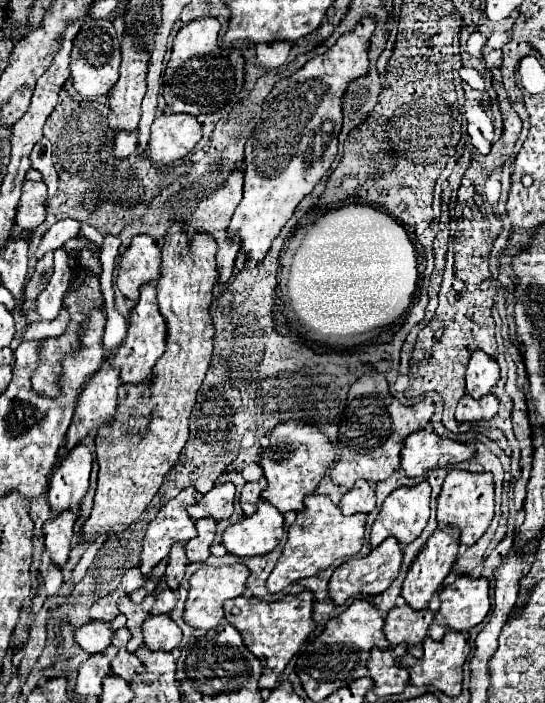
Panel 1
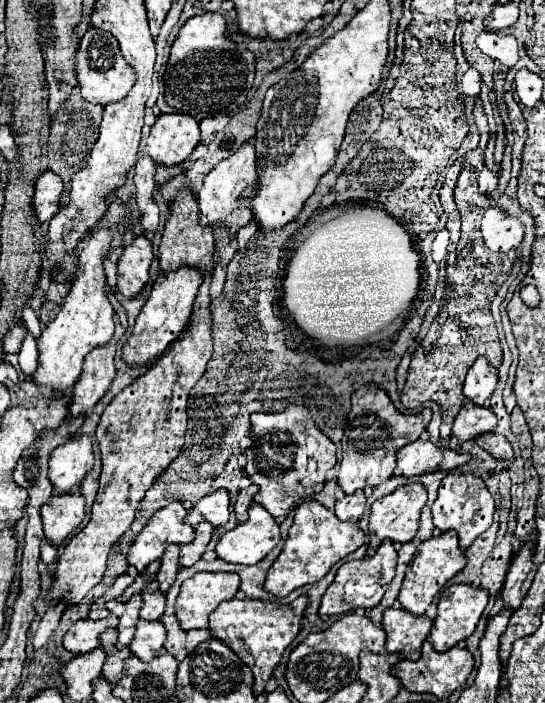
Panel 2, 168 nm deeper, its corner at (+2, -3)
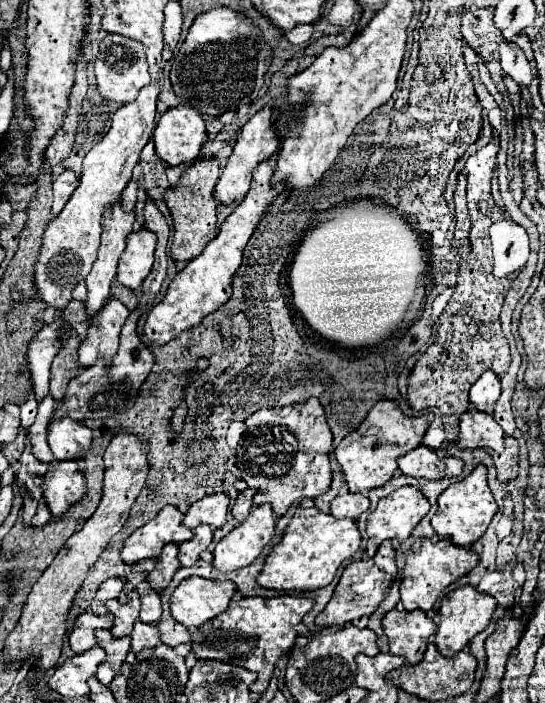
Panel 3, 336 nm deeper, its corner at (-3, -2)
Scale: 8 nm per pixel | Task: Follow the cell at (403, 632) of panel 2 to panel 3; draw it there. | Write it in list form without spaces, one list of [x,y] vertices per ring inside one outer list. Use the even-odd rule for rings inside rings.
[[[392,609],[382,619],[388,637],[390,653],[402,655],[410,663],[418,663],[436,633],[436,623],[424,611],[398,611]]]

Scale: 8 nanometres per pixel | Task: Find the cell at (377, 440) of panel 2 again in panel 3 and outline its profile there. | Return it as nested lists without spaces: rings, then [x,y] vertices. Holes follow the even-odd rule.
[[[388,399],[378,401],[368,411],[360,427],[352,431],[348,437],[344,437],[342,443],[334,449],[334,455],[344,471],[350,491],[368,493],[368,489],[380,487],[386,481],[390,481],[394,477],[394,471],[398,469],[398,457],[420,445],[432,419],[434,419],[434,413],[424,413],[420,417],[408,417],[398,409],[394,401],[388,401]]]

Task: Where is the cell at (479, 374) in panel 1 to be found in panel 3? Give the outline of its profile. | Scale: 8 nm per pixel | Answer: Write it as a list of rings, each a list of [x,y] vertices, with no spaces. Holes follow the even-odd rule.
[[[492,369],[484,371],[480,379],[470,387],[470,401],[474,403],[476,409],[490,413],[496,399],[500,395],[500,379]]]

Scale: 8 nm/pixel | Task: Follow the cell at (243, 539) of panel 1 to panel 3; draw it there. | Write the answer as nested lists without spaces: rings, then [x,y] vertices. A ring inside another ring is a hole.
[[[268,503],[254,505],[250,517],[234,527],[214,549],[212,565],[218,571],[234,571],[250,565],[274,539],[276,517]]]

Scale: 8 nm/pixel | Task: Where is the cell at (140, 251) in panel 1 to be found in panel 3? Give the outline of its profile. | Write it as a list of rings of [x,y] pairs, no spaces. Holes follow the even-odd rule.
[[[140,229],[130,233],[126,237],[126,249],[118,263],[116,279],[128,289],[138,289],[152,269],[154,249],[156,249],[156,235],[152,231]]]

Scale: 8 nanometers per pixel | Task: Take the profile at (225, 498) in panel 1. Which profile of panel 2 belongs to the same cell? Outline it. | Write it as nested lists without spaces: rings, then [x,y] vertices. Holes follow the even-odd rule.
[[[219,488],[199,500],[187,514],[185,522],[197,526],[199,522],[211,522],[213,526],[221,526],[229,520],[229,492]]]

